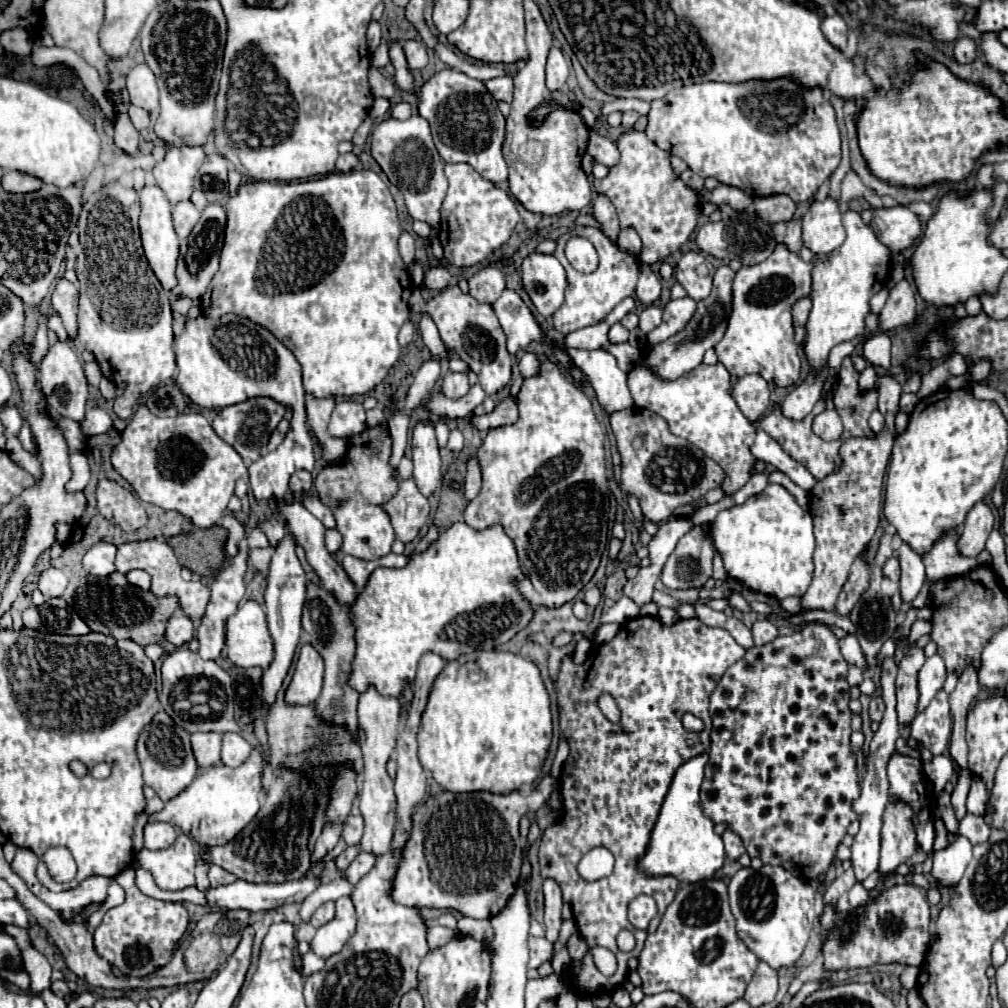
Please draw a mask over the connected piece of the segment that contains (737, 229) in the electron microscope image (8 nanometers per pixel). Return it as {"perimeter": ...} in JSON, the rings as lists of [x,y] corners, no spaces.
{"perimeter":[[[752,209],[732,211],[730,215],[724,215],[718,223],[708,221],[706,225],[702,225],[698,229],[696,243],[706,255],[712,255],[718,259],[738,259],[742,265],[762,263],[764,259],[768,259],[772,255],[772,251],[778,245],[774,233],[772,233],[772,227],[760,215],[756,215]]]}

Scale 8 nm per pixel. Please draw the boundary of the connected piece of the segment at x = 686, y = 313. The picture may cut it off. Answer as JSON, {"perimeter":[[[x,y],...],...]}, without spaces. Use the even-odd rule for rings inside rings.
{"perimeter":[[[690,297],[668,301],[666,307],[664,307],[662,325],[656,327],[656,329],[648,335],[648,341],[650,341],[650,343],[662,343],[662,341],[666,341],[668,337],[672,337],[674,333],[682,331],[682,329],[686,327],[686,323],[692,319],[694,309],[696,309],[696,301],[690,299]]]}

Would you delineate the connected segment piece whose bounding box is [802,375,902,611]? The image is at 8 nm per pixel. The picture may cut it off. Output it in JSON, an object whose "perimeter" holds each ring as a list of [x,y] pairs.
{"perimeter":[[[892,377],[878,379],[878,411],[886,417],[886,425],[880,433],[870,437],[848,437],[842,439],[840,445],[840,465],[818,481],[810,489],[810,515],[814,521],[814,577],[812,583],[802,597],[802,603],[808,609],[826,609],[834,611],[834,603],[842,585],[848,579],[852,563],[864,555],[866,545],[874,537],[878,527],[878,517],[882,513],[882,485],[884,485],[884,471],[890,459],[890,449],[894,445],[896,427],[894,417],[898,415],[898,399],[902,387]]]}

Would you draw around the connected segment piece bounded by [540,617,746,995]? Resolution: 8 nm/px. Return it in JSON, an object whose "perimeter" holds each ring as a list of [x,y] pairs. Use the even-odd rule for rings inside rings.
{"perimeter":[[[636,617],[636,619],[626,621],[620,627],[618,635],[610,643],[602,643],[596,653],[588,655],[586,663],[574,665],[572,659],[564,659],[564,663],[562,663],[556,691],[558,691],[558,707],[560,707],[560,727],[570,743],[570,757],[564,763],[562,777],[560,777],[562,817],[552,827],[548,827],[542,835],[540,869],[542,869],[542,877],[552,877],[560,883],[564,901],[568,901],[572,905],[578,933],[586,939],[588,947],[596,947],[596,945],[606,947],[618,959],[618,969],[612,977],[602,977],[602,973],[596,969],[592,957],[584,957],[580,963],[572,961],[568,967],[568,971],[570,971],[568,979],[570,979],[572,989],[578,995],[594,995],[602,989],[614,989],[614,987],[624,983],[626,973],[628,973],[628,959],[638,957],[638,953],[644,947],[646,935],[656,931],[666,907],[672,903],[672,899],[676,895],[678,881],[674,877],[648,877],[648,875],[638,871],[636,859],[642,857],[642,853],[646,851],[650,831],[656,823],[662,801],[668,793],[670,783],[672,783],[672,775],[676,773],[676,769],[680,765],[684,765],[692,757],[702,755],[710,747],[710,739],[708,739],[708,735],[710,735],[708,697],[710,695],[708,695],[708,689],[712,693],[714,685],[720,681],[722,673],[732,663],[742,659],[744,653],[746,653],[744,647],[740,647],[730,633],[726,633],[724,629],[706,627],[698,619],[680,619],[674,625],[664,625],[658,617]],[[600,693],[614,695],[614,699],[622,711],[622,719],[618,725],[610,723],[600,713],[600,709],[596,705],[596,699]],[[684,713],[692,713],[692,715],[700,717],[704,721],[704,729],[700,733],[688,731],[680,721],[680,717]],[[594,847],[606,847],[608,851],[612,851],[616,865],[608,877],[586,883],[578,877],[576,865],[582,859],[582,855]],[[640,893],[652,895],[658,903],[658,913],[652,919],[652,925],[648,927],[648,931],[634,929],[630,925],[630,921],[626,919],[628,903]],[[622,929],[628,929],[636,937],[636,947],[630,953],[622,953],[616,947],[616,935]]]}

